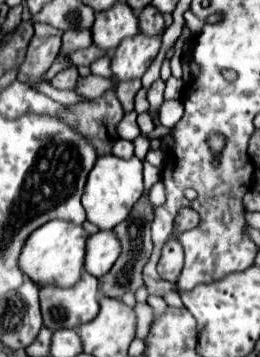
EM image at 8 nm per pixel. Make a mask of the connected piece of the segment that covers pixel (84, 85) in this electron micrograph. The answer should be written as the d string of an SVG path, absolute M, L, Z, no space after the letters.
M89 76L89 78L79 78L79 86L75 92L79 92L81 96L87 96L91 100L97 100L97 96L101 96L103 92L111 90L113 82L107 78L99 78L99 76Z

